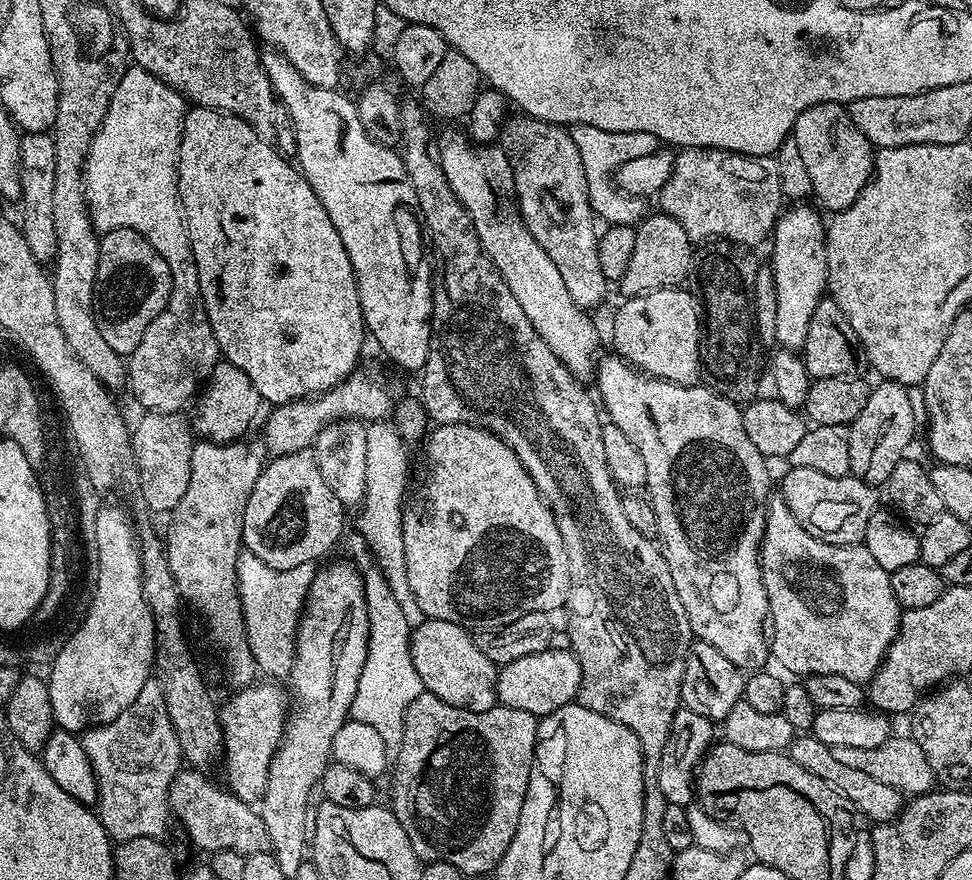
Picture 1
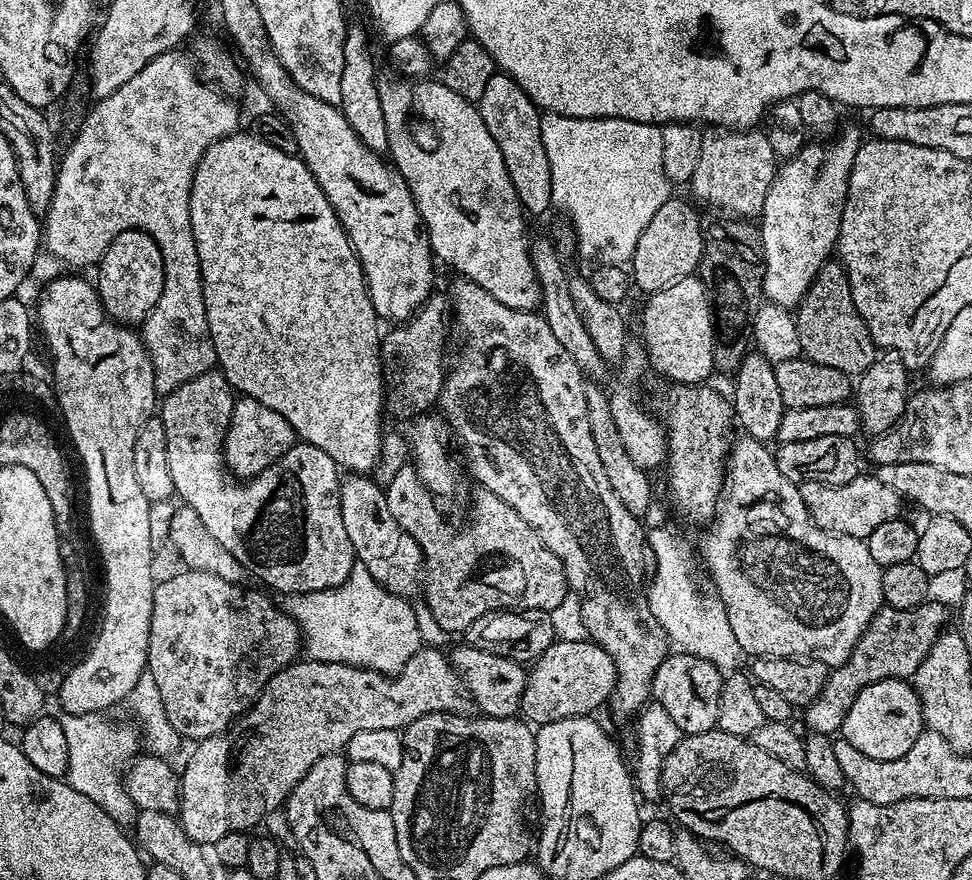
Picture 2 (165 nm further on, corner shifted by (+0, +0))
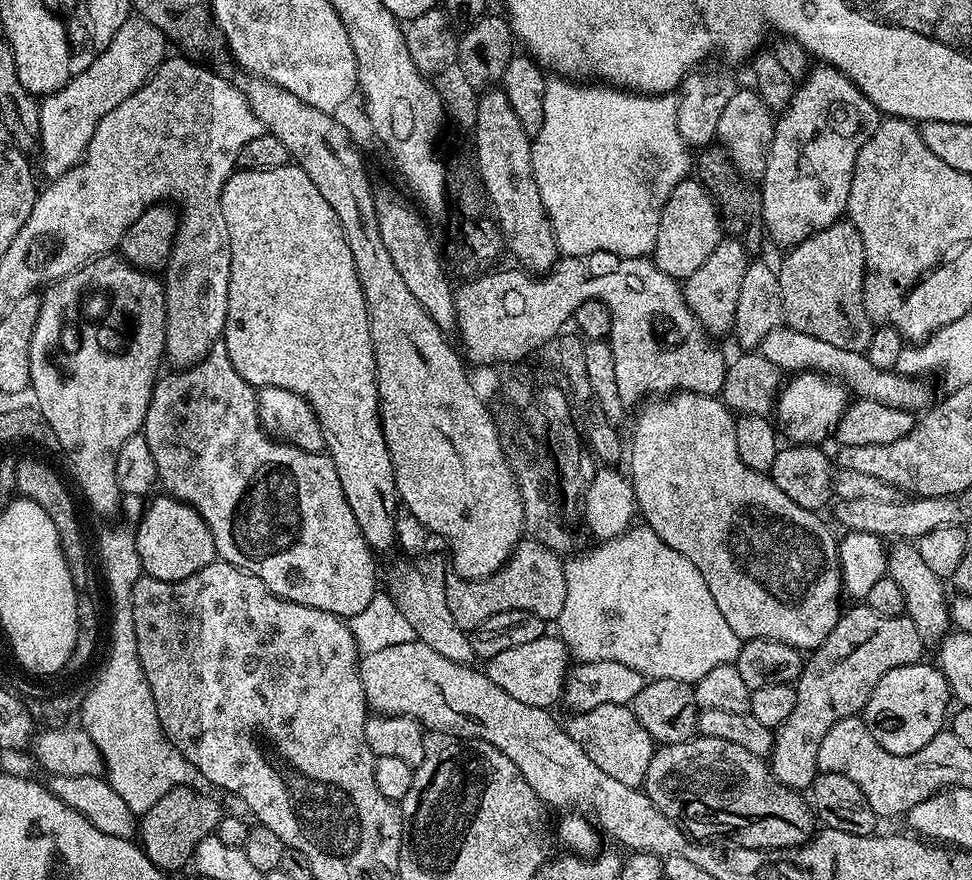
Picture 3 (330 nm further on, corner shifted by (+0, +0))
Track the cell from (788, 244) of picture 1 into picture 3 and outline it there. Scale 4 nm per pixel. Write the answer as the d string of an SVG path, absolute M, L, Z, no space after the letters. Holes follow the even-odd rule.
M825 63L816 67L809 71L805 80L799 81L794 98L779 113L768 151L764 179L758 184L767 235L770 240L772 236L773 242L781 244L784 250L830 227L847 213L850 182L854 178L854 162L858 158L858 150L866 146L866 138L878 130L882 119L874 102L870 102L870 98L866 98L866 94L862 94L862 90L858 90L858 86L854 86L846 74Z

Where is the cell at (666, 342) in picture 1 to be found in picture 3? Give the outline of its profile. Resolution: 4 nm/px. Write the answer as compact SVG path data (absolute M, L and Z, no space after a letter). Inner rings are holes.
M722 238L718 246L714 246L714 254L710 254L710 258L706 258L706 262L702 262L702 266L698 266L698 270L683 281L686 306L690 306L700 325L713 338L721 338L733 331L738 310L738 290L742 290L742 277L746 275L750 263L748 256L749 249L741 240Z

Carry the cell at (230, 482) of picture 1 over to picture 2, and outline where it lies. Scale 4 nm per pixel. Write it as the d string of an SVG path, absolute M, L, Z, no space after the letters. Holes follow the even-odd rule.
M240 396L232 406L228 433L224 436L224 463L233 477L257 476L278 462L278 458L282 458L282 454L289 452L298 442L296 431L290 422L286 422L286 418L282 418L282 414L278 414L278 410L270 410L270 406L262 406L262 402L249 396Z

